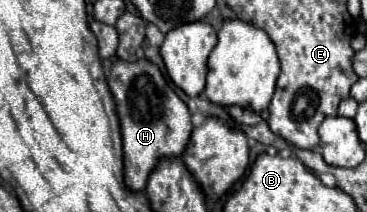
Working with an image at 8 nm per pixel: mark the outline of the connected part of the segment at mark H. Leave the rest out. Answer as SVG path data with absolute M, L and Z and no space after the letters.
M149 59L137 61L115 61L107 77L109 89L117 103L123 137L123 159L125 159L125 185L133 191L143 191L149 173L163 157L179 157L189 143L193 125L187 105L167 85L163 73Z

